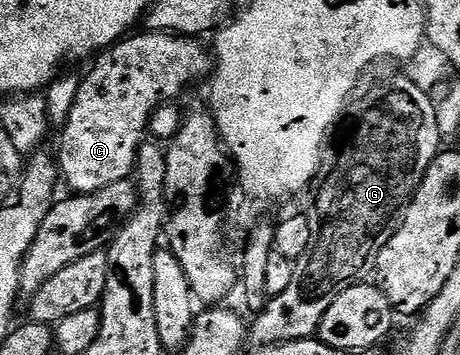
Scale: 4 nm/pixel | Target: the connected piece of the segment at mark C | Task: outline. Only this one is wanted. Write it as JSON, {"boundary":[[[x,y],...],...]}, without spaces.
{"boundary":[[[133,33],[99,55],[92,71],[80,79],[78,97],[62,127],[58,165],[69,191],[93,194],[110,184],[131,179],[136,169],[140,143],[149,133],[152,113],[178,96],[191,82],[207,75],[210,54],[192,36]]]}

